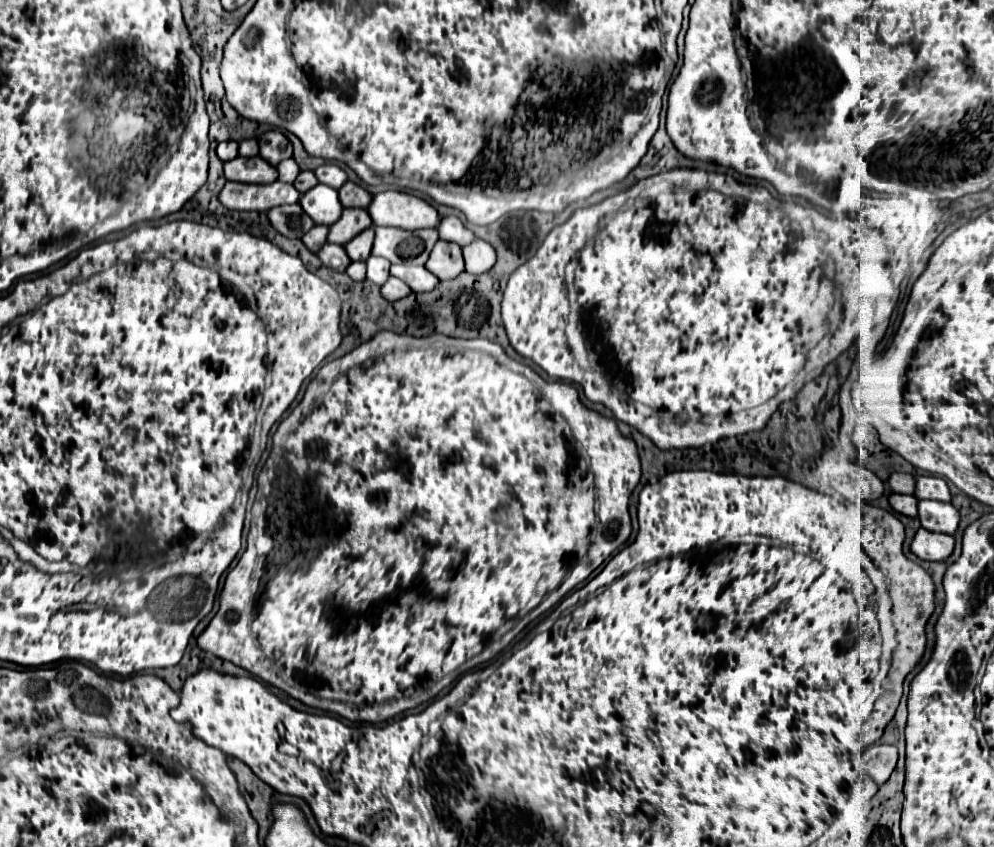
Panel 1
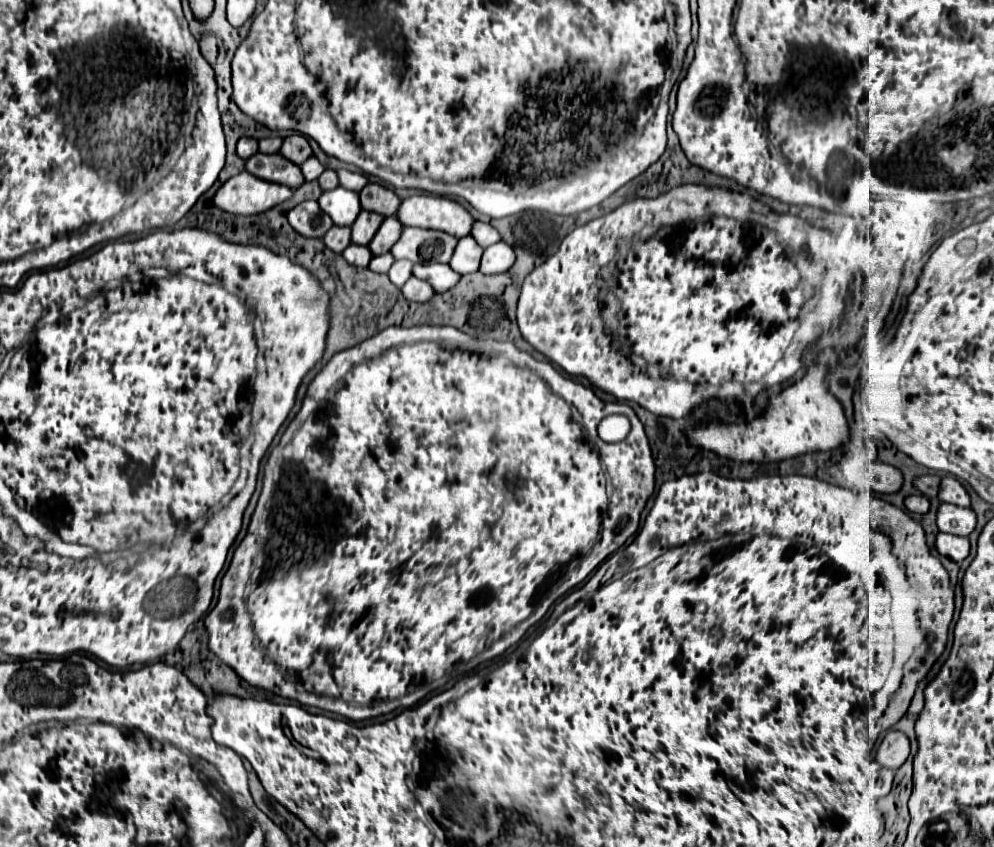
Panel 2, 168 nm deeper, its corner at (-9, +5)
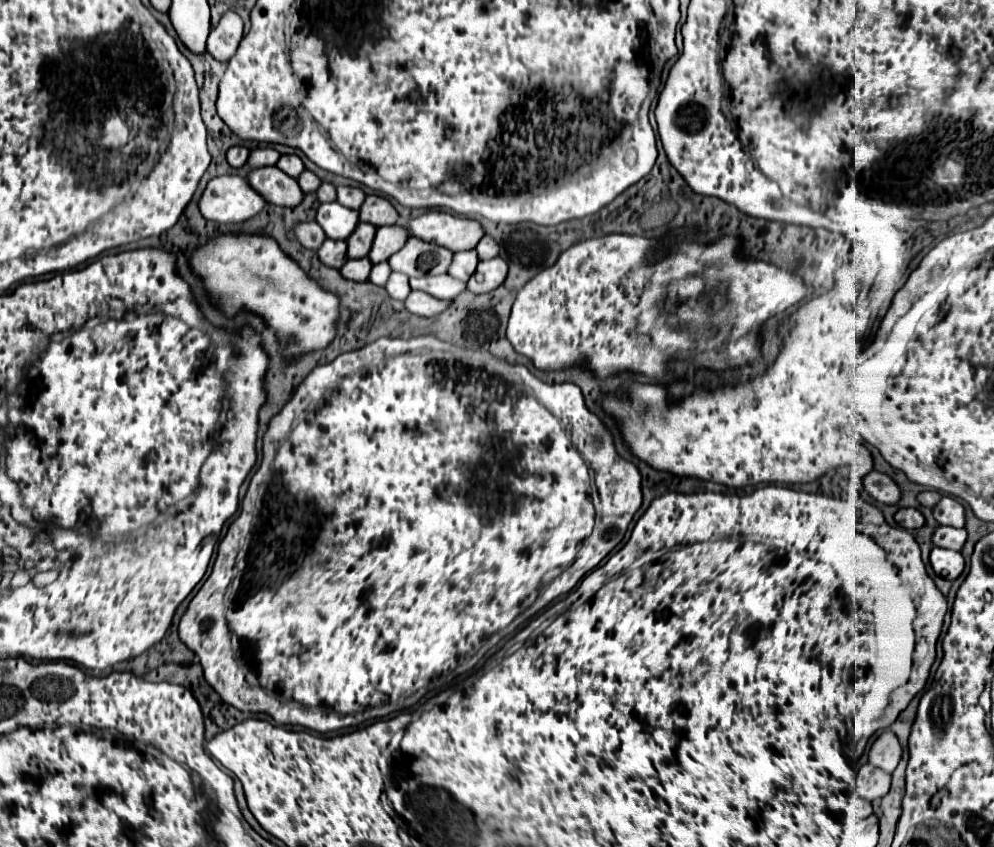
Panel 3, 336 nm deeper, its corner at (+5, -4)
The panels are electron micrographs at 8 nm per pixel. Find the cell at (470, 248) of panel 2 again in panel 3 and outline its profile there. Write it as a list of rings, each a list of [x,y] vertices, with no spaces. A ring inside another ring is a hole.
[[[473,249],[459,251],[459,253],[453,255],[453,263],[449,265],[449,271],[447,273],[451,277],[467,283],[467,279],[473,275],[475,267],[477,267],[477,253]]]

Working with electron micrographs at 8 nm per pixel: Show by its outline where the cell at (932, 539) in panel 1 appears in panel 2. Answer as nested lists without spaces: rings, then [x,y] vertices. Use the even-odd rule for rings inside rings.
[[[937,534],[935,542],[941,556],[951,558],[953,562],[961,562],[969,556],[969,538],[953,536],[953,534]]]

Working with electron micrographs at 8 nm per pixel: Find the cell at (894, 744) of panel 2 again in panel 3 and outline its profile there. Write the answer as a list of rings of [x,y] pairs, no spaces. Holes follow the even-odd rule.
[[[883,731],[871,745],[869,763],[873,763],[873,767],[883,769],[885,773],[893,773],[899,759],[901,759],[901,745],[897,737],[891,731]]]

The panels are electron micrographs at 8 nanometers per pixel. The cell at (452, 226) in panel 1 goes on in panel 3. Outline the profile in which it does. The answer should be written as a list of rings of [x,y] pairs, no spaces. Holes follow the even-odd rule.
[[[485,235],[485,237],[477,243],[475,251],[477,251],[479,259],[493,259],[493,257],[497,257],[497,253],[499,253],[499,245],[497,245],[497,241],[495,241],[493,237]]]

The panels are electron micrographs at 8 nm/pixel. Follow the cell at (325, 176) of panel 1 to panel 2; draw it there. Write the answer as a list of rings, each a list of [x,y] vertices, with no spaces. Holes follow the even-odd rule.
[[[339,170],[339,180],[341,180],[341,186],[347,188],[347,190],[353,190],[353,192],[361,192],[363,186],[369,184],[369,180],[359,174],[359,172],[349,172],[349,170]]]

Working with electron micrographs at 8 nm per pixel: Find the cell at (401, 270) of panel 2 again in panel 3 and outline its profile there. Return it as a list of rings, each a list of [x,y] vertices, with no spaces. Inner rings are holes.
[[[391,273],[387,283],[385,283],[385,289],[387,293],[397,299],[397,301],[405,301],[405,297],[409,295],[411,287],[409,287],[409,277],[403,275],[403,273]]]

